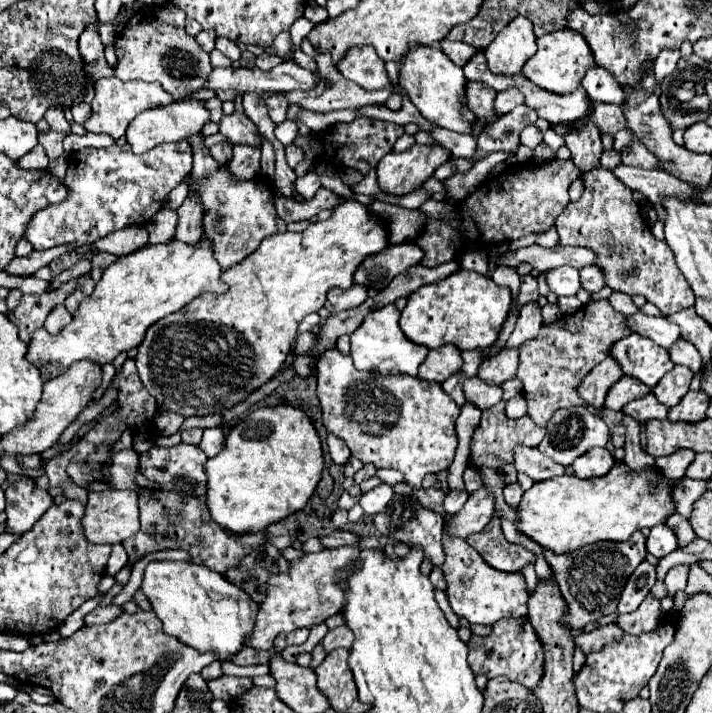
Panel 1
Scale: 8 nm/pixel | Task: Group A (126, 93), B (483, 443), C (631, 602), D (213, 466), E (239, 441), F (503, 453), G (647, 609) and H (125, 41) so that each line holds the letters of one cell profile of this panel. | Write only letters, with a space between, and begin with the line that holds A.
A
B F
C
D E
G
H

